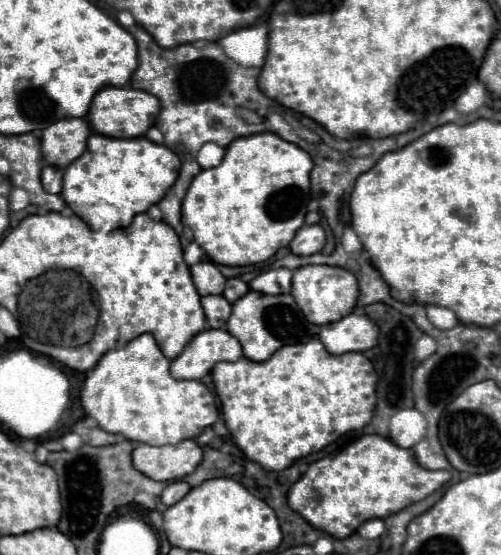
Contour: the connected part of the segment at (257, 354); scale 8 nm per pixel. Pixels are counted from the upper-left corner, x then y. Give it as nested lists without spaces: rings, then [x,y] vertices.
[[[248,291],[232,305],[228,333],[242,343],[244,357],[248,357],[250,361],[266,361],[284,345],[306,343],[310,339],[308,321],[298,309],[292,295],[264,295],[258,291]]]

